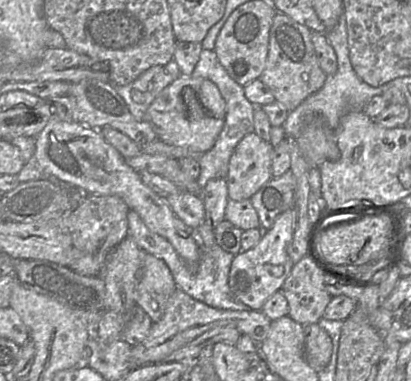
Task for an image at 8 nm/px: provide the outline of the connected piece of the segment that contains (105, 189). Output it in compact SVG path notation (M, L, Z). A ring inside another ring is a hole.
M50 121L35 137L33 156L17 174L20 183L41 179L55 179L77 187L84 194L113 195L121 198L139 214L145 225L154 233L166 238L178 255L190 266L200 260L200 248L192 236L193 228L176 216L166 198L145 185L138 171L125 162L125 158L100 134L76 121Z

